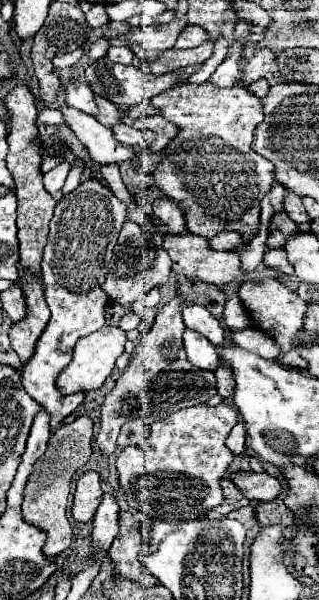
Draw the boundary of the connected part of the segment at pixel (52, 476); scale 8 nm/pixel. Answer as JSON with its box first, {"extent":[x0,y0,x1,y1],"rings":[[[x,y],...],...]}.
{"extent":[22,417,94,559],"rings":[[[76,417],[72,423],[64,423],[48,441],[46,453],[36,461],[34,471],[28,479],[24,501],[22,501],[22,517],[44,529],[48,533],[44,555],[50,559],[62,553],[72,541],[72,527],[66,517],[66,503],[70,495],[72,475],[84,467],[92,455],[92,439],[94,439],[94,421],[90,417]]]}

